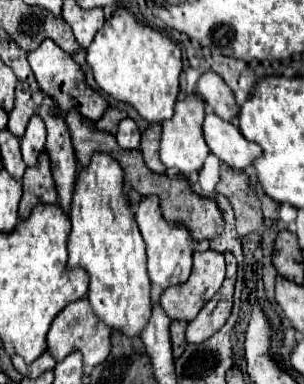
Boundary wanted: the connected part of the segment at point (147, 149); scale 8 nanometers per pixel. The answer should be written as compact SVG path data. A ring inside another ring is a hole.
M150 125L150 127L142 133L140 151L144 153L144 161L146 161L146 165L148 165L152 171L164 173L166 167L164 167L162 161L158 159L158 149L160 149L160 125Z

